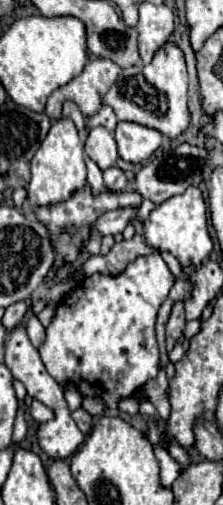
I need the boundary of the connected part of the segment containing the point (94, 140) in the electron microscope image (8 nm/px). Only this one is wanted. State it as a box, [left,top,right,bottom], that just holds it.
[86,126,118,170]

